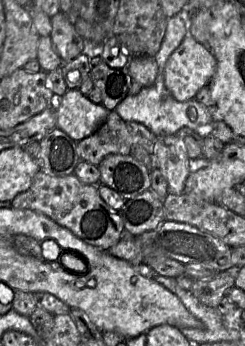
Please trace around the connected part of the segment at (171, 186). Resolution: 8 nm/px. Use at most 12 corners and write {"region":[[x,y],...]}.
{"region":[[176,134],[157,136],[154,158],[169,194],[182,195],[191,159]]}

